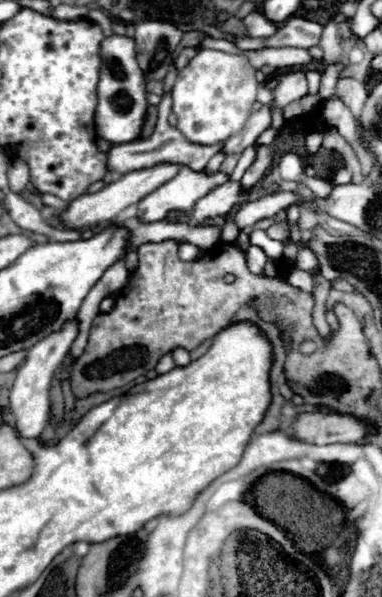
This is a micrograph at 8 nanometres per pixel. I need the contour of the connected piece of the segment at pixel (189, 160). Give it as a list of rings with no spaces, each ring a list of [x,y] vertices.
[[[165,94],[161,98],[161,104],[159,104],[159,120],[157,120],[155,132],[147,140],[133,140],[133,142],[127,142],[127,144],[117,144],[117,146],[113,146],[107,152],[107,170],[109,172],[127,174],[127,172],[133,172],[133,170],[151,168],[155,164],[165,164],[165,162],[173,162],[173,164],[179,164],[179,166],[189,166],[191,170],[199,172],[219,152],[221,144],[215,144],[215,146],[189,144],[185,140],[185,136],[181,136],[181,132],[177,132],[177,128],[169,126],[169,122],[167,122],[167,116],[171,114],[171,100],[169,100],[169,96],[171,94]]]

